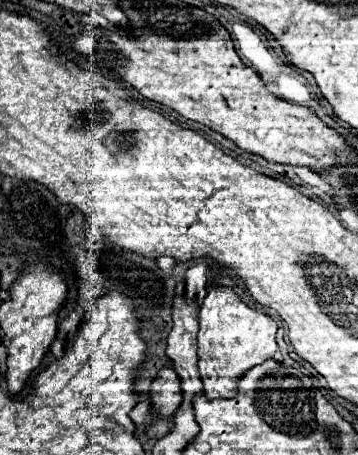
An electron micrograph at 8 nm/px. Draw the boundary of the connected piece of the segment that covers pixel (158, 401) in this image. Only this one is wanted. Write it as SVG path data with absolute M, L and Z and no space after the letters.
M166 365L158 371L156 379L152 381L148 393L152 397L152 407L156 413L170 417L176 413L176 409L182 403L182 387L180 387L180 377L176 375L172 365Z

